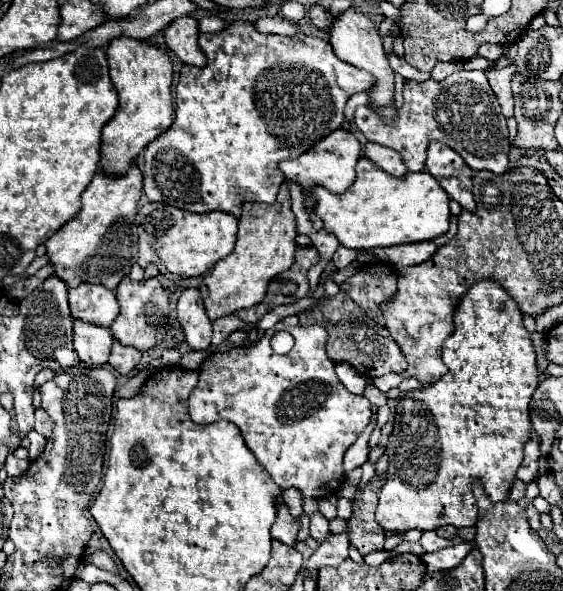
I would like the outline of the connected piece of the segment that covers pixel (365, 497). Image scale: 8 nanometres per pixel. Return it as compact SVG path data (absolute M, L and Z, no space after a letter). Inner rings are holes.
M374 474L363 490L354 498L354 512L350 518L350 544L362 554L376 552L384 546L384 530L374 522L374 510L378 504L379 492L386 481L386 476Z

